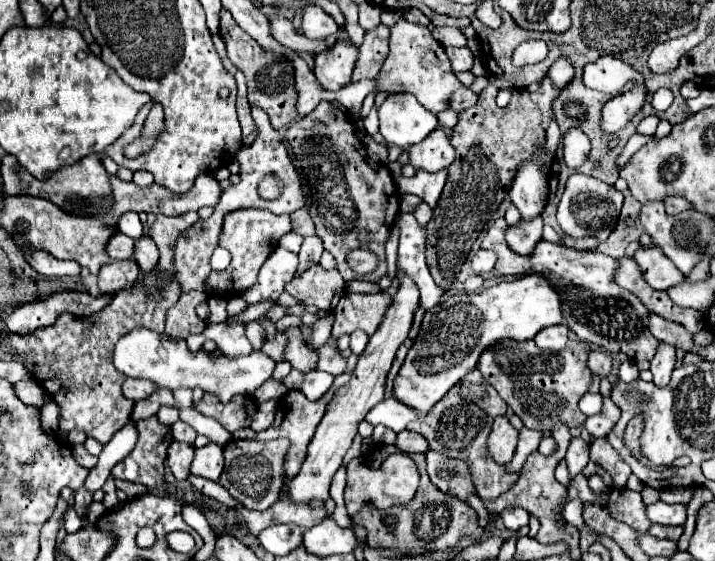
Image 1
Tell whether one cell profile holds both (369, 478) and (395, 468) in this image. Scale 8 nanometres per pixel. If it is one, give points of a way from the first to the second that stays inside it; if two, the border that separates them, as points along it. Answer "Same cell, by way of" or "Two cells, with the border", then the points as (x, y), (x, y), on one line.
Same cell, by way of (383, 476)

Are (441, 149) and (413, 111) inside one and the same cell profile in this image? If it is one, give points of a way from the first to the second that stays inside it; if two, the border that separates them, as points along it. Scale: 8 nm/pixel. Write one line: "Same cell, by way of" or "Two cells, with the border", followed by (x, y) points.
Two cells, with the border (407, 150), (411, 145), (424, 141), (425, 137), (429, 136), (429, 133), (432, 133), (439, 127)

